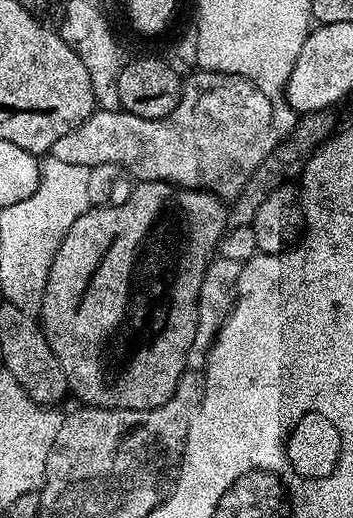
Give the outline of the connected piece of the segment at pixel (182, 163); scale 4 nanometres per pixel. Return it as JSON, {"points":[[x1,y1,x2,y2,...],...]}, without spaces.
{"points":[[202,69,196,73,184,79,177,107,165,118,135,116,120,108,94,109,89,118,83,120,83,124,55,140,51,147,52,157,90,168,114,162,128,173,130,170,134,179,142,182,172,182,175,186,208,190,222,200,237,198,239,192,243,192,243,184,251,180,251,172,259,168,267,152,271,152,271,148,279,141,278,135,273,135,275,107,254,82,240,78,238,74,221,74,217,70]]}

